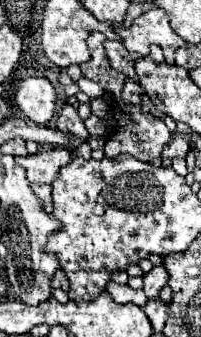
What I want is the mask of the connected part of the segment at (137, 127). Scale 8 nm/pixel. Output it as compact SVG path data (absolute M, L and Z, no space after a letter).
M119 105L119 109L130 115L132 123L108 131L105 156L117 157L126 153L140 161L158 159L162 149L172 141L167 126L150 113L143 112L140 105Z

